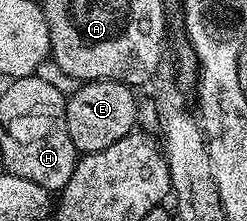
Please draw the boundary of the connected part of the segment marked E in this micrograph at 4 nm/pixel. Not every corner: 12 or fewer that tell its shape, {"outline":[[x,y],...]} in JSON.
{"outline":[[89,80],[67,96],[76,153],[136,131],[132,85]]}

